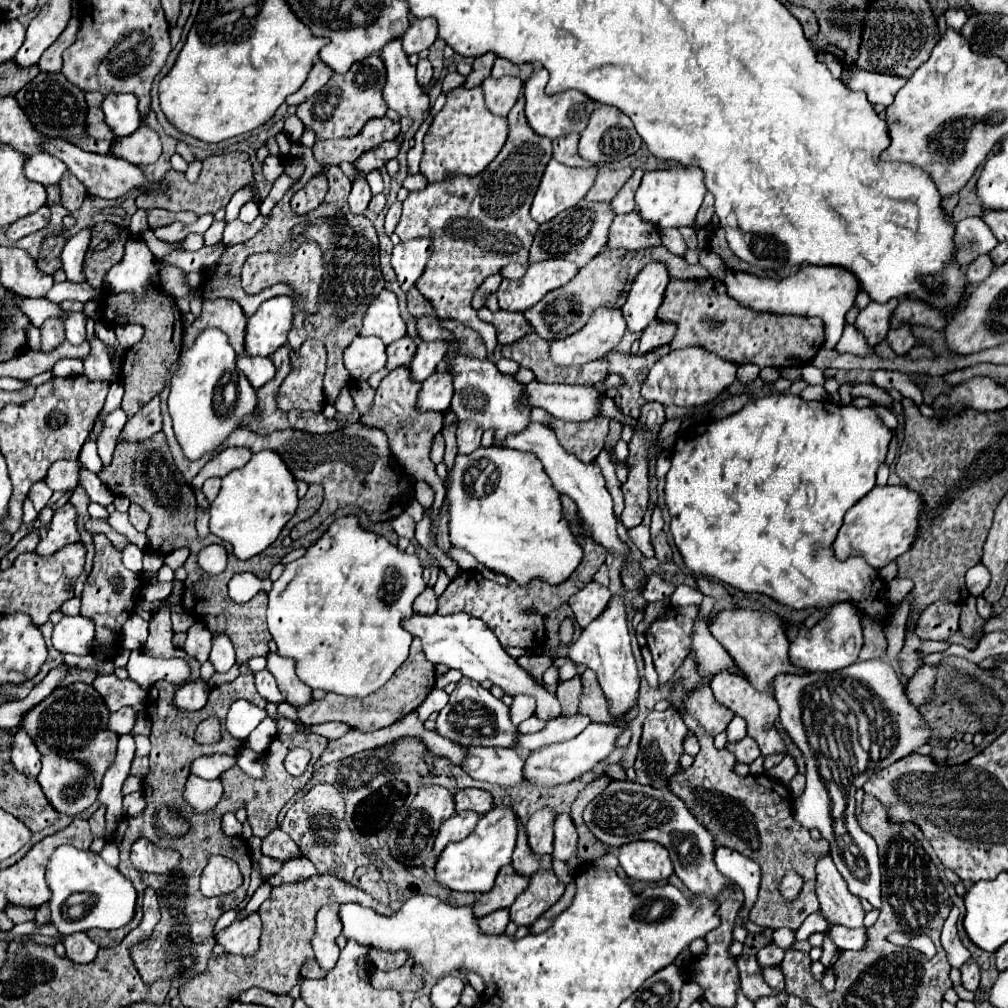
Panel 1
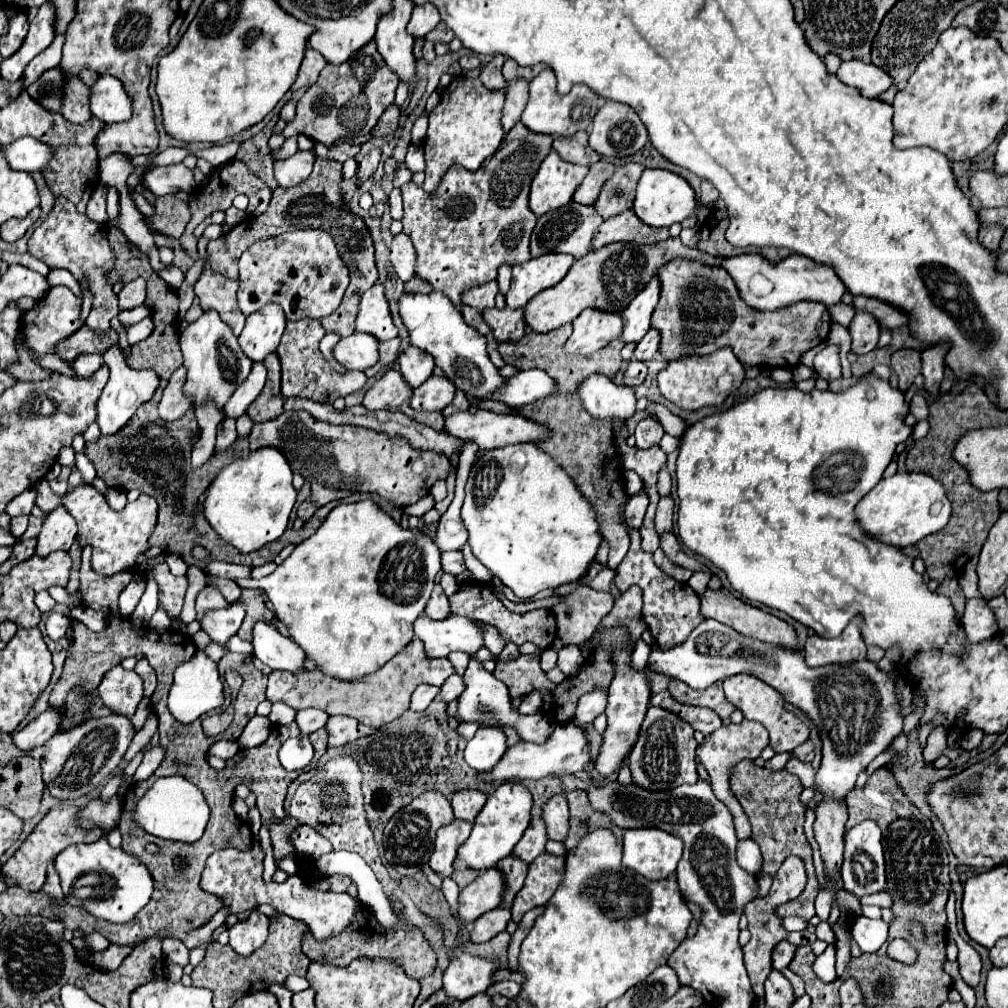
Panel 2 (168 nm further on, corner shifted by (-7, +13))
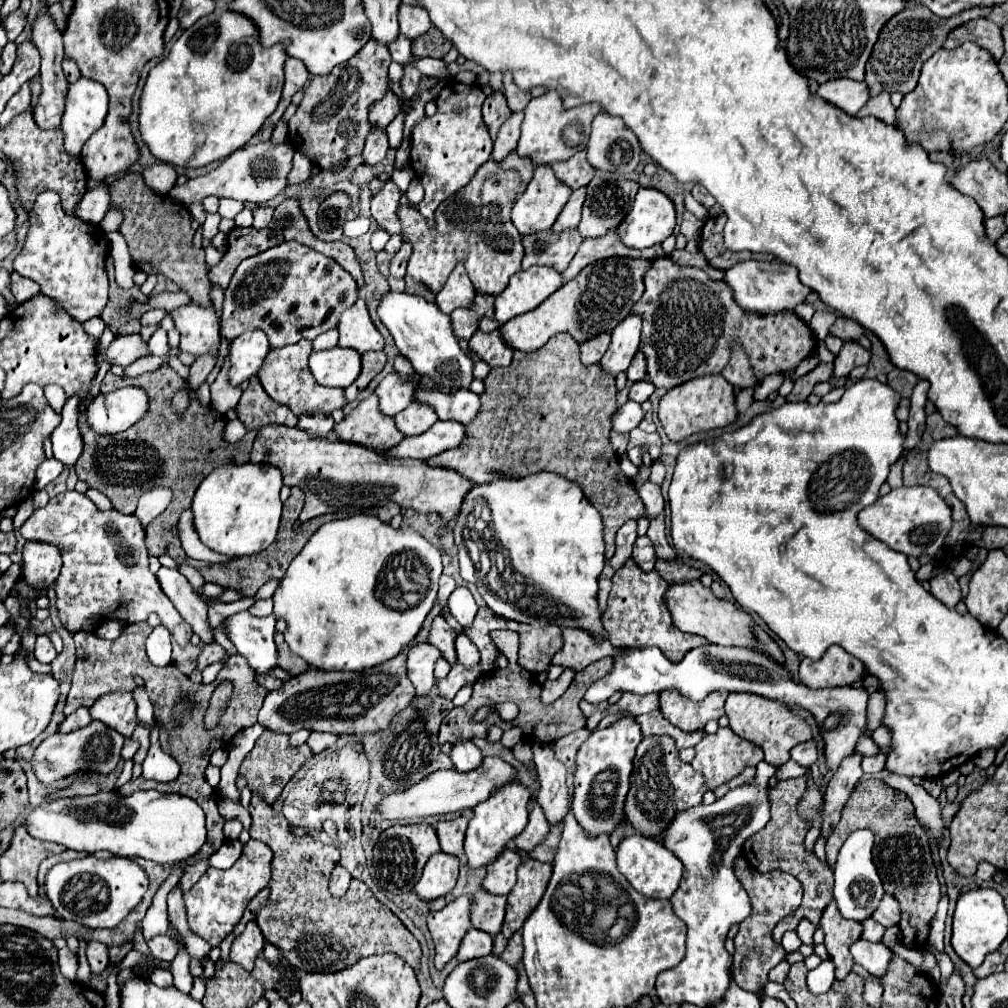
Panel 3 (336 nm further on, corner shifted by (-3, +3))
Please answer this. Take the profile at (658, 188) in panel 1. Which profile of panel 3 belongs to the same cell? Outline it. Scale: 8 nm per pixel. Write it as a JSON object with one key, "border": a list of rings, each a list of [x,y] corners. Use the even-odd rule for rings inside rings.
{"border":[[[640,189],[626,219],[620,223],[618,237],[630,249],[646,249],[672,235],[676,225],[674,205],[656,189]]]}

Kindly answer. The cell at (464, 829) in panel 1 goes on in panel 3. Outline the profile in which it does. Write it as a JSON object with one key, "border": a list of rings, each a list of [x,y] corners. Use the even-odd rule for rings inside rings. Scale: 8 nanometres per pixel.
{"border":[[[438,851],[430,857],[428,865],[424,867],[420,881],[414,885],[414,893],[422,901],[434,901],[438,897],[448,895],[454,889],[456,879],[458,879],[458,859]]]}

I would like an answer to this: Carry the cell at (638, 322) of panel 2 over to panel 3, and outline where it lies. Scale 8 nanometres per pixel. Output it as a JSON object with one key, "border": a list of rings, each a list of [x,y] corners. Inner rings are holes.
{"border":[[[628,315],[612,331],[612,343],[600,361],[604,373],[616,377],[620,371],[626,371],[632,357],[638,351],[638,343],[640,343],[640,317]]]}

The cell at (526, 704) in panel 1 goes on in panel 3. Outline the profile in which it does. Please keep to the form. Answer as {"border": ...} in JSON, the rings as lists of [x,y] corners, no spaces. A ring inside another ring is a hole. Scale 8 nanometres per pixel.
{"border":[[[512,727],[512,729],[504,731],[504,735],[502,735],[502,745],[504,745],[504,747],[508,747],[508,749],[512,749],[512,747],[514,747],[514,745],[516,745],[520,739],[522,739],[520,729]]]}

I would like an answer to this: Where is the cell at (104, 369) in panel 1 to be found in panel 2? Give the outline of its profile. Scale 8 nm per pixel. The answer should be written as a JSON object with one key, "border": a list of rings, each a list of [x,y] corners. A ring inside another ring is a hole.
{"border":[[[56,197],[56,205],[50,215],[44,219],[40,227],[34,229],[32,237],[28,239],[28,253],[36,259],[44,261],[50,269],[68,269],[78,281],[82,277],[90,279],[90,291],[94,293],[92,311],[86,319],[86,325],[100,337],[108,335],[112,325],[110,321],[118,317],[118,297],[112,291],[112,285],[106,281],[106,273],[114,267],[114,253],[108,247],[106,239],[106,225],[98,225],[90,221],[86,215],[80,215],[72,203],[64,197]]]}

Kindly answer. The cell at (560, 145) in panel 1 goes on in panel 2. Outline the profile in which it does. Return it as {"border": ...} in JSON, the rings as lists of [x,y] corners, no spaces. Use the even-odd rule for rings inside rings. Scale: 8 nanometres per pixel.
{"border":[[[578,131],[576,135],[570,135],[570,137],[556,137],[554,151],[558,151],[560,157],[564,157],[566,161],[572,161],[578,165],[592,165],[602,159],[602,155],[598,155],[588,147],[586,131]]]}

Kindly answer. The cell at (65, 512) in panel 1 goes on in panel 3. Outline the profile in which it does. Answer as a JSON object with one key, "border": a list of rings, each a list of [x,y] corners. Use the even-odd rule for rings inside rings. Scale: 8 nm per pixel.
{"border":[[[26,543],[24,545],[24,581],[30,589],[48,589],[62,565],[60,551],[52,545],[36,545],[36,543]]]}

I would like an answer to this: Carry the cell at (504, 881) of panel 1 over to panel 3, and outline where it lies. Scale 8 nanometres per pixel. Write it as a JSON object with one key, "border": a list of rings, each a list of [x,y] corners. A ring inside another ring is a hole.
{"border":[[[458,897],[448,903],[442,911],[434,911],[426,917],[430,937],[434,941],[434,967],[438,971],[456,955],[462,937],[468,933],[472,923],[468,921],[468,897]]]}

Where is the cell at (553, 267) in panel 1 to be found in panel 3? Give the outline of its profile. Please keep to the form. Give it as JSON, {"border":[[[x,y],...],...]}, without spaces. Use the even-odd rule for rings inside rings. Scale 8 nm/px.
{"border":[[[530,267],[512,275],[508,287],[494,301],[494,317],[502,325],[516,315],[536,309],[556,289],[562,287],[562,275],[548,267]]]}

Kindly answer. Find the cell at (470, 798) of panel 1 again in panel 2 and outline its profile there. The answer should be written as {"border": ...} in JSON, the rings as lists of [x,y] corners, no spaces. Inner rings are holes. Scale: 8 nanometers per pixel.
{"border":[[[464,789],[464,791],[456,791],[452,795],[452,809],[454,809],[454,817],[456,819],[466,819],[466,821],[474,821],[478,811],[484,807],[486,803],[486,793],[478,791],[478,789]]]}

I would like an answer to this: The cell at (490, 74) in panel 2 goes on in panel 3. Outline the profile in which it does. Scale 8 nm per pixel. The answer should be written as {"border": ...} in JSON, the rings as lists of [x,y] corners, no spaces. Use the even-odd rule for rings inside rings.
{"border":[[[496,91],[492,97],[486,97],[484,107],[482,107],[482,117],[484,117],[484,123],[486,123],[488,133],[490,133],[492,139],[496,139],[498,129],[508,119],[508,115],[512,115],[512,111],[508,109],[506,99],[504,99],[502,93]]]}

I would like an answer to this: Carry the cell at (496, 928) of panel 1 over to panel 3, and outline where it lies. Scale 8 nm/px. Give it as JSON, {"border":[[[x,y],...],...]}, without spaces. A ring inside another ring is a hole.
{"border":[[[470,929],[460,943],[456,959],[470,961],[470,959],[484,957],[488,953],[492,953],[492,937],[488,937],[488,933],[480,933],[478,929]]]}

